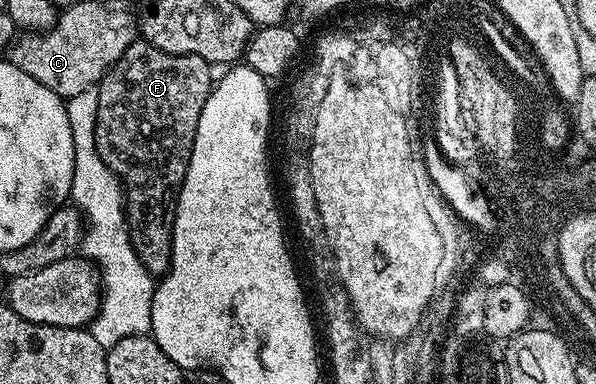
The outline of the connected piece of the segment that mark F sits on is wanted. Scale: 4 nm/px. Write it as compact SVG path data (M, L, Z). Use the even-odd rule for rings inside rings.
M137 38L127 46L124 56L120 56L105 71L97 88L98 118L94 138L98 153L110 169L123 176L129 235L145 269L154 278L164 276L169 268L177 193L185 181L190 151L195 142L195 130L199 126L199 114L203 114L203 106L214 87L209 66L206 60L198 56L164 52L144 39Z

